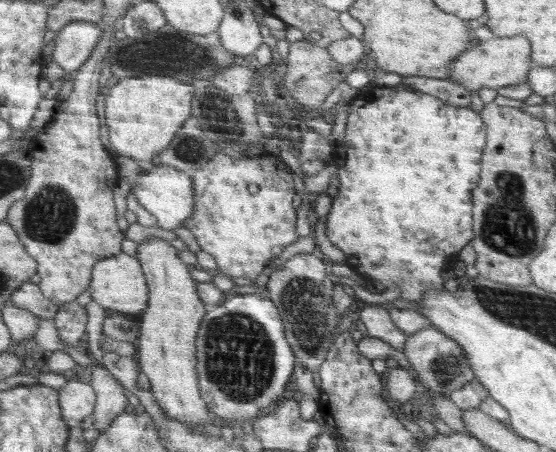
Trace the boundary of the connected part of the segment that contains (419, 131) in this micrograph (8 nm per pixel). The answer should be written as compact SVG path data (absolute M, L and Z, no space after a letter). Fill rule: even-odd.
M403 85L393 87L378 87L372 101L351 102L350 113L346 122L345 138L333 149L333 159L338 166L339 191L337 197L332 200L332 205L327 216L327 238L333 246L337 246L346 256L346 263L353 272L368 282L381 283L385 289L398 288L400 299L405 301L419 301L428 291L443 291L443 270L445 264L463 250L469 242L474 240L474 232L471 232L471 190L479 182L479 170L481 170L481 155L486 145L486 128L483 120L471 112L470 107L451 106L443 102L443 99L435 94L425 94ZM399 262L409 264L399 268Z

